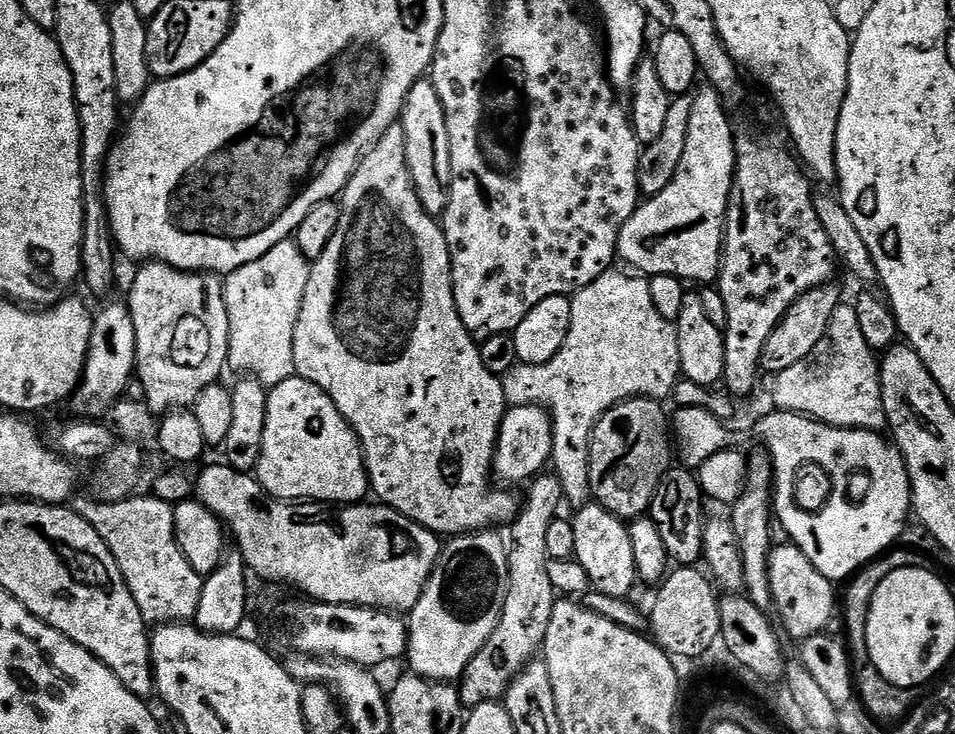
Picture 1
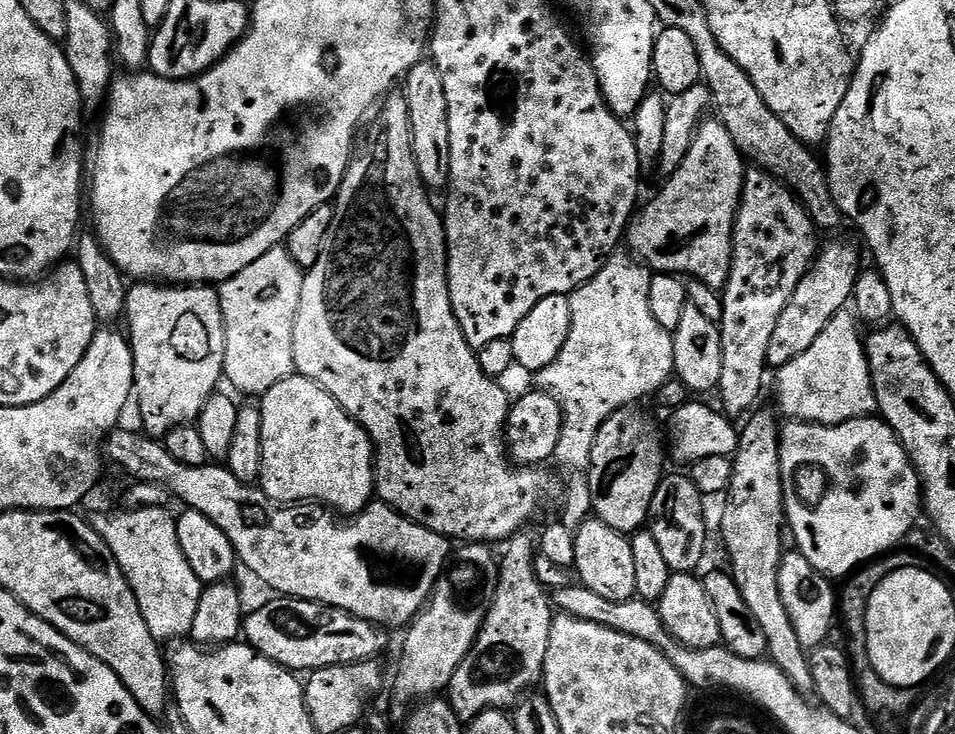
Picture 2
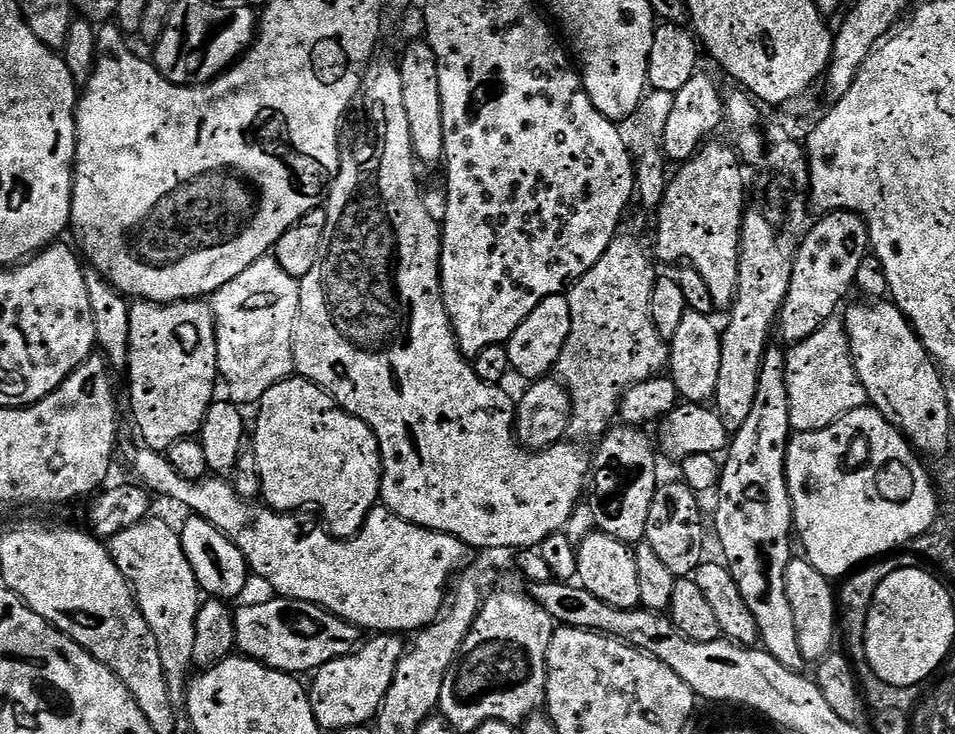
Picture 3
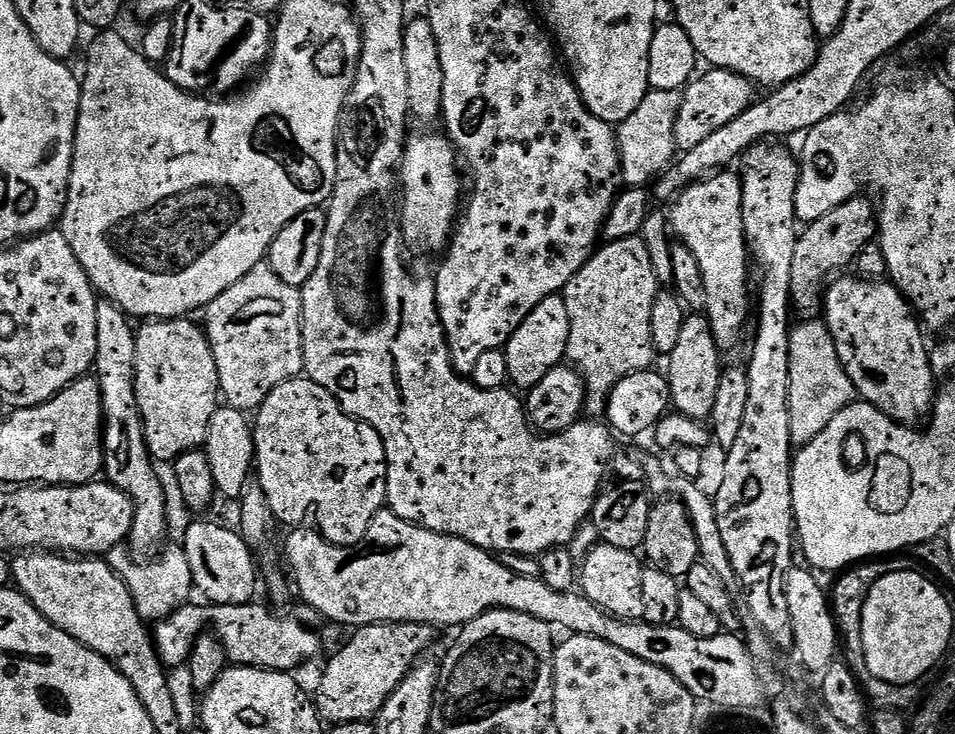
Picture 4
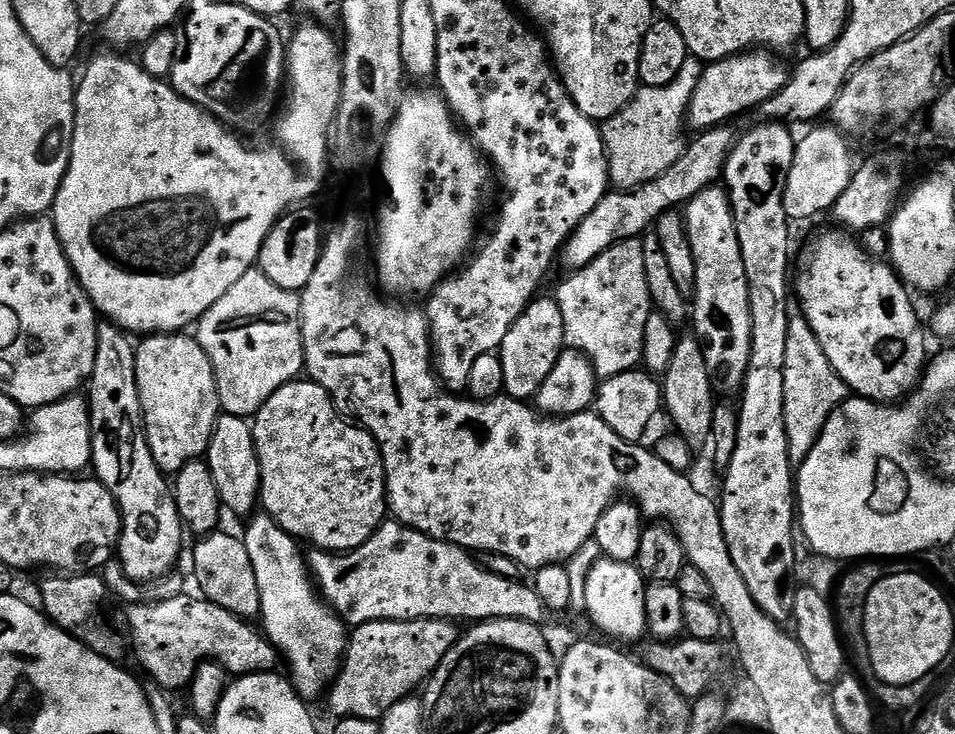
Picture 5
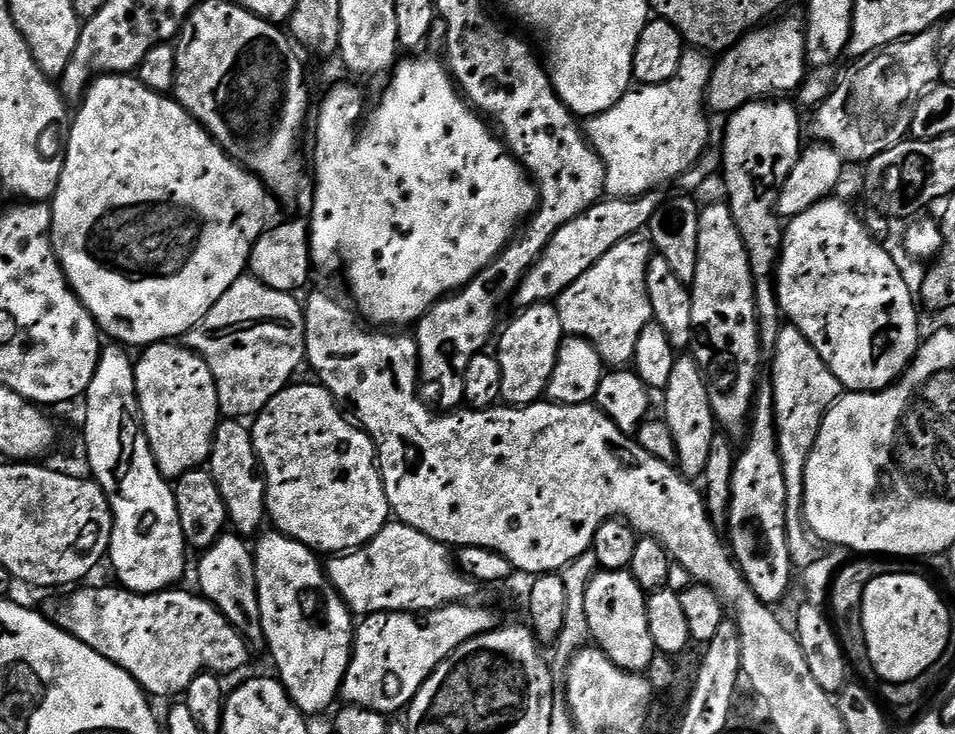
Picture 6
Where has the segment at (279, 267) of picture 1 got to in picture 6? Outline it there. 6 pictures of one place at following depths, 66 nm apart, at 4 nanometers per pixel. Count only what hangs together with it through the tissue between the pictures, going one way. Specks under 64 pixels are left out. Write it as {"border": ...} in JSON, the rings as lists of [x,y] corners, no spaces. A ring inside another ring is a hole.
{"border":[[[245,274],[239,280],[234,282],[234,286],[230,286],[230,290],[226,290],[226,294],[222,294],[222,298],[218,298],[218,302],[210,310],[210,314],[206,314],[206,318],[202,318],[202,322],[198,327],[193,328],[186,337],[187,347],[197,352],[206,362],[206,366],[210,366],[210,374],[214,374],[214,382],[218,390],[218,402],[220,403],[220,411],[228,418],[249,418],[255,417],[261,410],[268,405],[270,398],[274,398],[286,385],[293,379],[292,376],[299,370],[300,364],[305,363],[304,347],[306,346],[306,338],[304,337],[304,310],[301,301],[296,301],[297,297],[290,292],[282,290],[270,290],[270,286],[266,286],[262,281],[256,279],[251,274]]]}

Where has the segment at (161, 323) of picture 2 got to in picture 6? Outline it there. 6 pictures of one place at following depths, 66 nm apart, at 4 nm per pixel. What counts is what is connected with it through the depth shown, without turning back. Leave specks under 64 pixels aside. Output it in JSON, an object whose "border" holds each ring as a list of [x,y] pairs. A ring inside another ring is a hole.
{"border":[[[180,342],[150,344],[139,353],[139,356],[135,361],[136,393],[140,403],[144,433],[150,442],[150,450],[154,454],[158,470],[169,482],[175,482],[182,474],[209,463],[212,439],[216,436],[216,425],[222,419],[214,374],[210,374],[210,366],[206,366],[206,362],[197,352]]]}

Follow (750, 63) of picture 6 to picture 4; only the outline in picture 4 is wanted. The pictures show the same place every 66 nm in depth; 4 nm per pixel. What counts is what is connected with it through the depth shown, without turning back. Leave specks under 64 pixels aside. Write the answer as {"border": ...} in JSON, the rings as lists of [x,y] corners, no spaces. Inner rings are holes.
{"border":[[[712,68],[704,71],[688,81],[687,88],[682,92],[684,101],[681,102],[680,108],[675,109],[674,138],[677,149],[681,153],[694,150],[694,146],[706,142],[706,138],[710,138],[714,130],[722,130],[726,122],[734,122],[734,118],[738,118],[754,103],[753,81],[725,68]]]}

